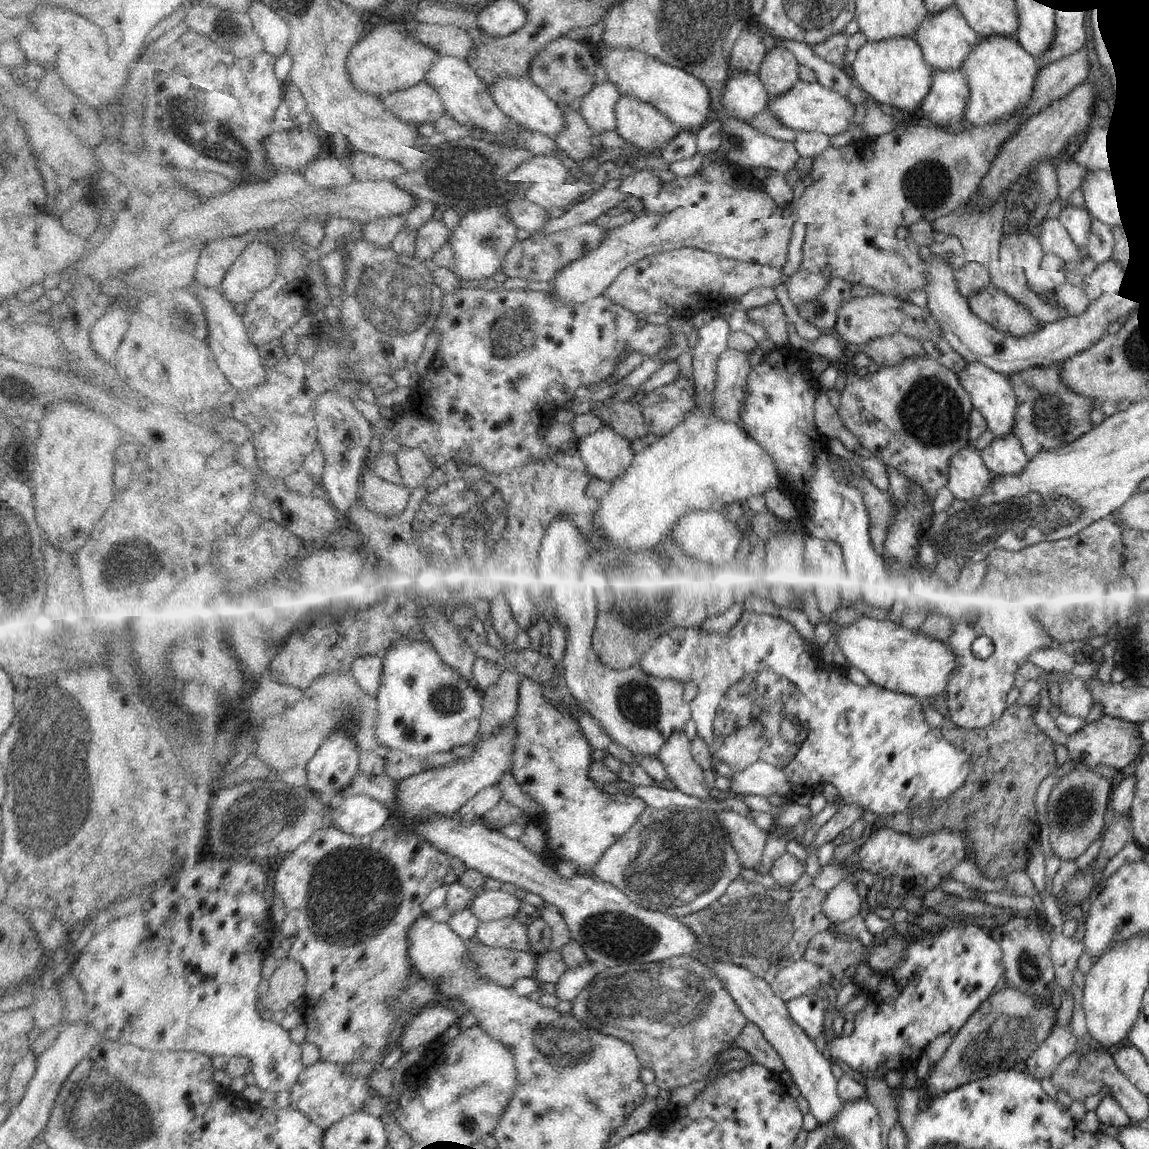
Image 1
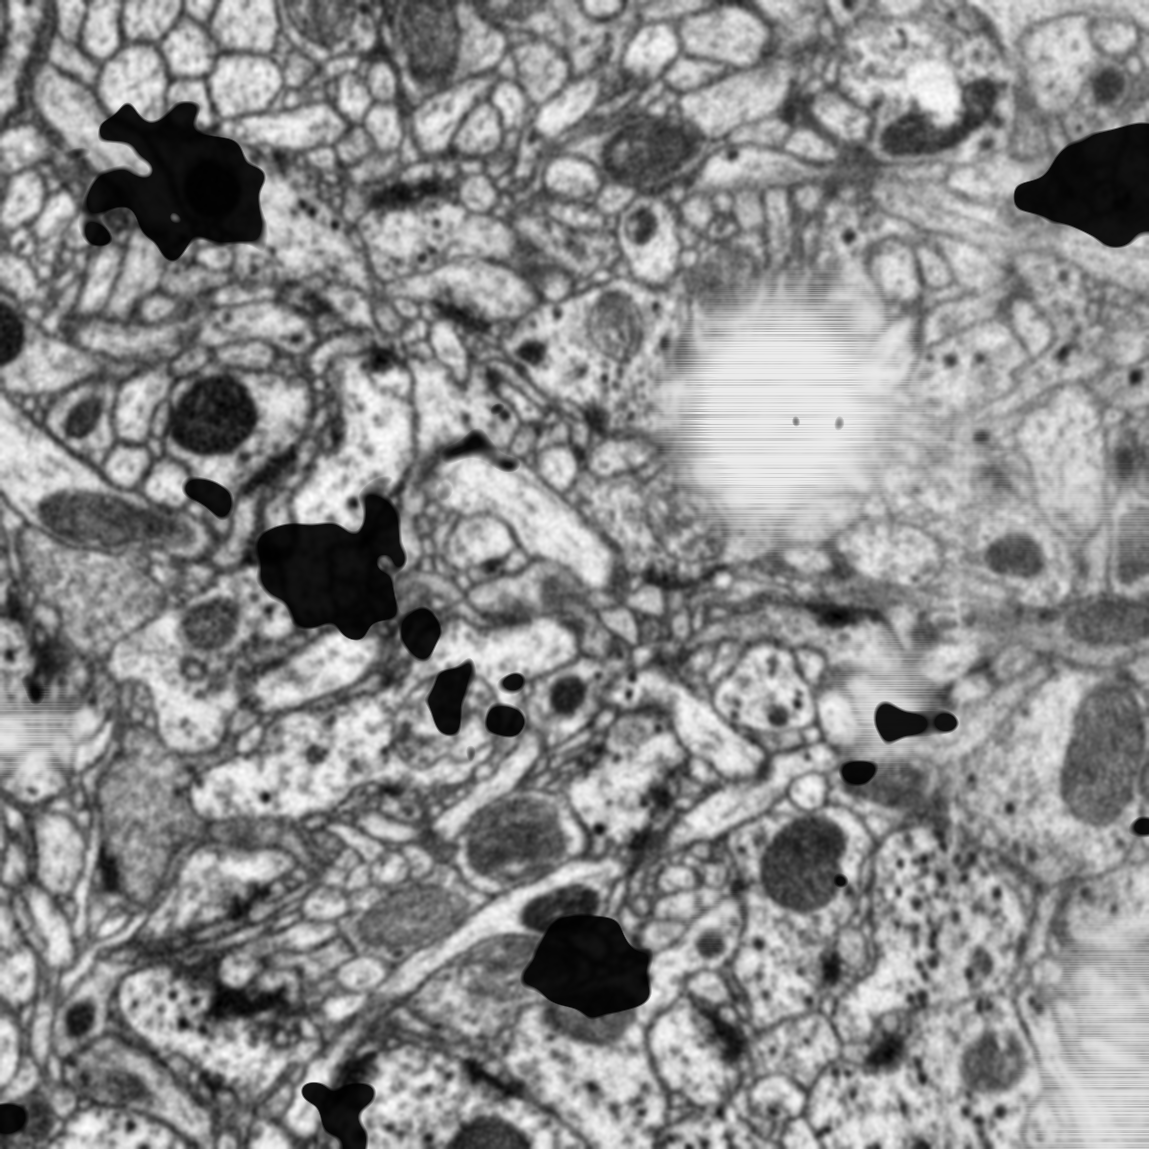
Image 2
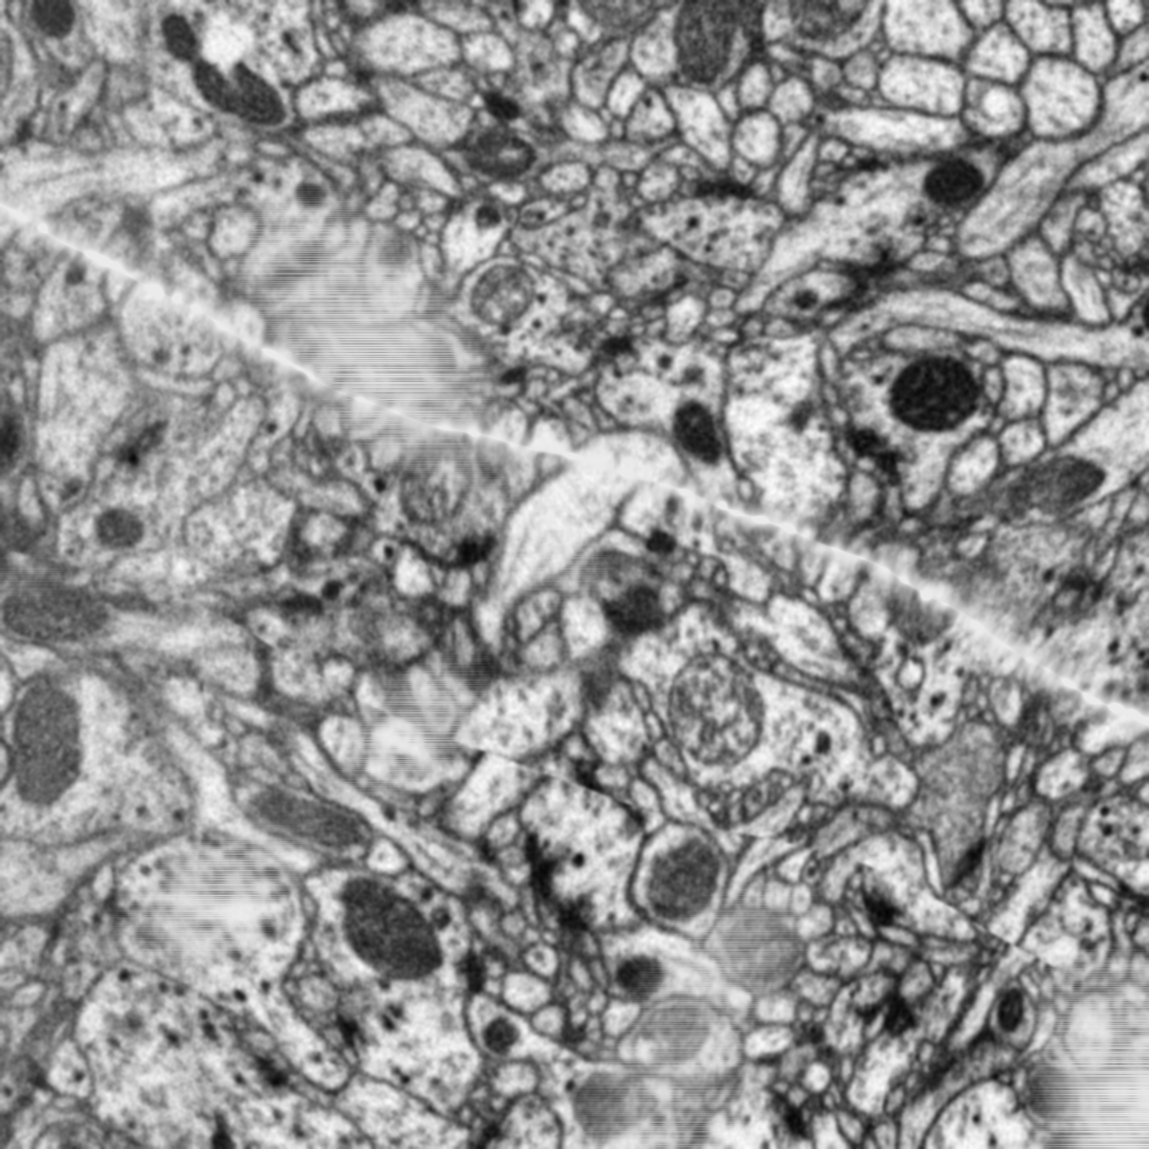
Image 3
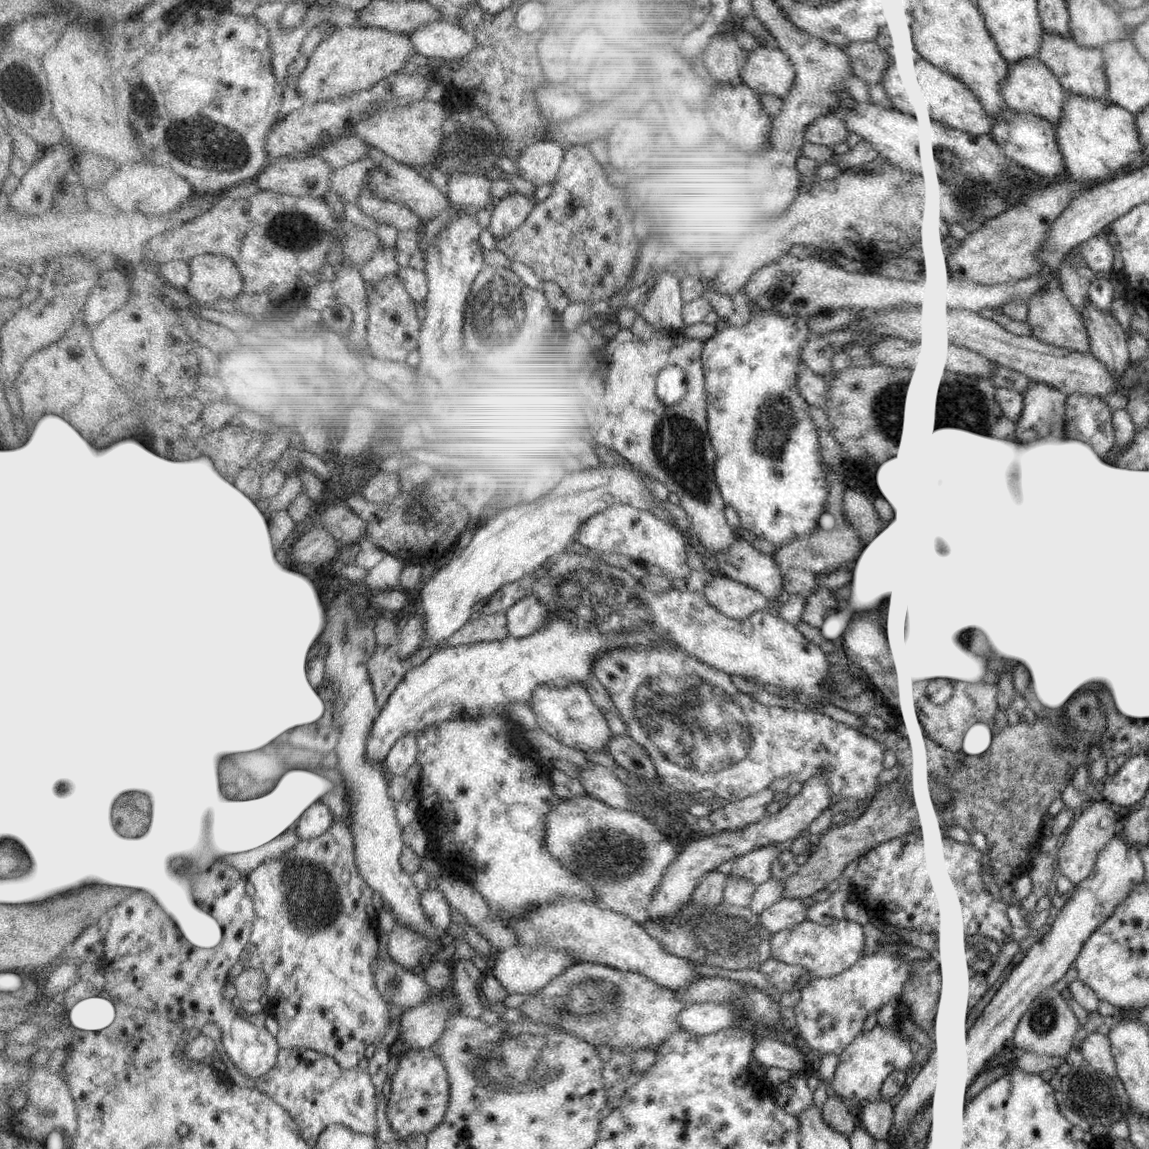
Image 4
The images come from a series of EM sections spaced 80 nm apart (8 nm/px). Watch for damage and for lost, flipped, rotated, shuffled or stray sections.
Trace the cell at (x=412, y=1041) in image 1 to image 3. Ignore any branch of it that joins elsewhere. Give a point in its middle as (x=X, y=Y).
(x=515, y=1080)

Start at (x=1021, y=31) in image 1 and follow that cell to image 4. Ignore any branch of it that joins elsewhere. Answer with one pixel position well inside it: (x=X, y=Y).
(x=1131, y=79)

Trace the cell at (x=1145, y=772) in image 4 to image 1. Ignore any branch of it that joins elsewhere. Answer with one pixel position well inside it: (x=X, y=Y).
(x=1111, y=741)

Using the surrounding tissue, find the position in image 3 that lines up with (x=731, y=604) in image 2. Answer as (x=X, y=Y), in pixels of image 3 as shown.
(x=404, y=595)

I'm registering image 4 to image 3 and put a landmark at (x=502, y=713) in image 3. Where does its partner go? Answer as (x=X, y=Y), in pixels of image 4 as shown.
(x=444, y=669)

